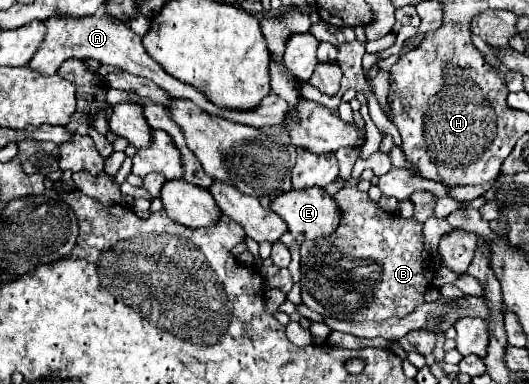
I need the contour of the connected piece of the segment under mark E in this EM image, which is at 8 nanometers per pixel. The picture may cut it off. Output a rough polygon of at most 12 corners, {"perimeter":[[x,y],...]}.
{"perimeter":[[320,187],[272,199],[298,243],[330,235],[340,209]]}

